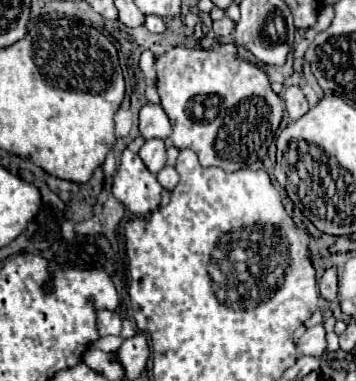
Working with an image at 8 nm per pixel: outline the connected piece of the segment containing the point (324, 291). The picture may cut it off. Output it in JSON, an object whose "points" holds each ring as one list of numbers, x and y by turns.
{"points":[[334,267,326,269,326,273,320,279,320,295,328,301,336,301,338,295,338,273]]}

